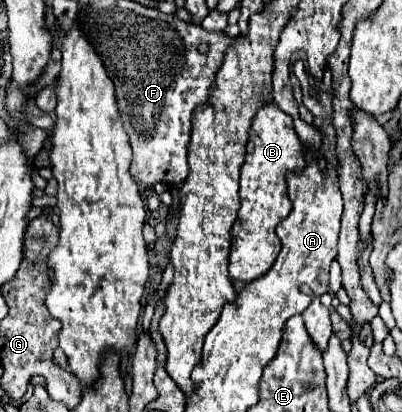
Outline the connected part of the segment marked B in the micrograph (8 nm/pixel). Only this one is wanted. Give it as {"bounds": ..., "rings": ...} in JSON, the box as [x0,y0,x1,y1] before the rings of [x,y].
{"bounds":[229,102,305,282],"rings":[[[275,102],[265,104],[253,118],[247,140],[247,156],[241,166],[239,180],[239,198],[241,208],[237,212],[237,220],[231,228],[233,248],[229,252],[229,276],[233,280],[251,282],[263,276],[275,262],[281,242],[275,234],[277,224],[287,218],[291,212],[291,200],[287,196],[285,174],[291,170],[301,170],[305,166],[303,160],[303,144],[293,128],[293,118],[283,114]]]}

